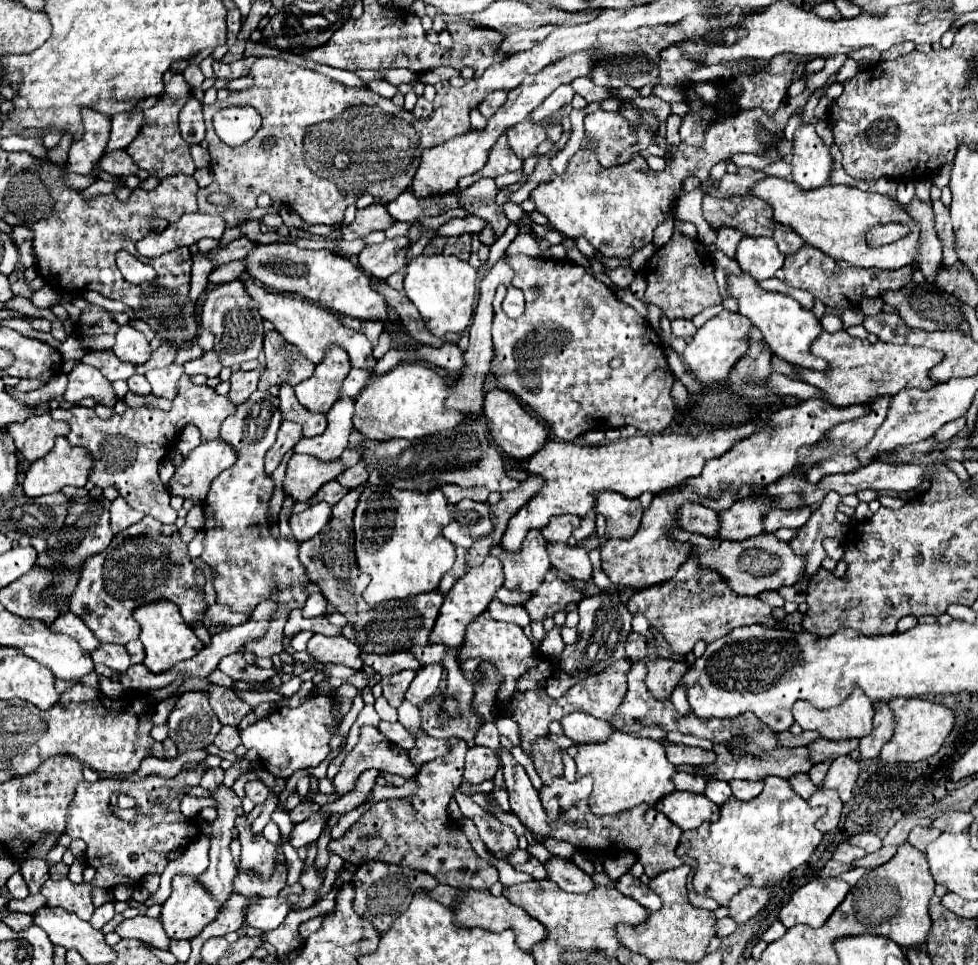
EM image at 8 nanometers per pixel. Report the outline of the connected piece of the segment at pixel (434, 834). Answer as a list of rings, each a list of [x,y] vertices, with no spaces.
[[[451,739],[451,753],[423,765],[415,777],[415,783],[419,785],[415,795],[403,799],[383,799],[371,805],[369,811],[365,811],[343,837],[329,841],[329,853],[339,855],[343,861],[353,863],[355,867],[371,859],[407,865],[411,869],[425,871],[439,883],[451,885],[455,889],[489,889],[493,883],[497,883],[497,869],[473,851],[465,833],[457,829],[459,823],[453,821],[447,813],[449,799],[463,783],[463,759],[467,749],[469,747],[463,739]]]

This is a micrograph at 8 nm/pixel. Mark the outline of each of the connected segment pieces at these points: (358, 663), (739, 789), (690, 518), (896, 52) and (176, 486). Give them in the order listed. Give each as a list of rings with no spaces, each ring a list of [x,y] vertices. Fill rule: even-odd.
[[[313,635],[307,641],[307,653],[319,663],[341,663],[355,671],[361,671],[363,661],[359,657],[359,647],[347,641],[345,637],[325,637]]]
[[[731,781],[729,785],[733,789],[733,797],[743,801],[757,797],[763,789],[763,781]]]
[[[683,505],[683,509],[679,509],[679,521],[683,521],[683,529],[689,533],[715,537],[719,531],[717,513],[703,509],[703,505]]]
[[[907,41],[899,45],[893,45],[889,50],[881,54],[881,60],[895,60],[896,58],[915,50],[915,44]]]
[[[203,441],[195,447],[183,463],[175,469],[173,477],[167,483],[169,495],[191,499],[195,505],[201,505],[209,493],[211,481],[227,467],[235,463],[235,451],[225,441]]]

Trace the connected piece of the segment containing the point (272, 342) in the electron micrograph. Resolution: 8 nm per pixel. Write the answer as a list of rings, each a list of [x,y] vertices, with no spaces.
[[[269,331],[265,335],[263,353],[267,357],[267,367],[259,379],[259,391],[267,391],[271,385],[281,385],[281,381],[297,385],[299,381],[311,377],[315,369],[307,357],[299,357],[297,349],[283,341],[279,331]]]

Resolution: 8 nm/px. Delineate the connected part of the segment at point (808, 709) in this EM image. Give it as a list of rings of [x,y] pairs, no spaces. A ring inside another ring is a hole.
[[[855,689],[853,695],[845,703],[841,703],[837,707],[831,707],[831,709],[815,709],[807,701],[797,701],[793,705],[793,717],[801,725],[801,729],[803,731],[817,731],[823,739],[861,739],[861,737],[871,733],[873,715],[875,715],[873,703],[859,689]],[[845,733],[851,733],[851,735],[845,735]]]

